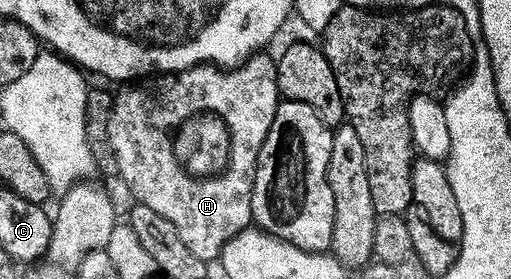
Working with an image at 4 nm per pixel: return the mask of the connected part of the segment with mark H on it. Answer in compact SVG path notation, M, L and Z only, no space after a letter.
M253 54L243 64L229 69L215 64L195 64L193 68L187 68L181 72L153 74L121 87L124 89L120 93L117 91L114 96L113 110L109 120L110 146L113 147L114 155L118 158L118 170L122 174L122 180L128 183L129 190L136 195L135 203L150 206L150 210L155 210L158 214L162 214L162 218L174 222L174 230L178 230L178 235L182 238L182 242L186 242L186 247L198 258L209 262L219 261L220 252L226 246L226 242L234 238L234 234L238 234L243 228L253 223L252 187L258 154L262 150L262 142L266 142L266 134L274 122L276 107L282 99L276 81L277 61L272 56L270 58L264 55Z

